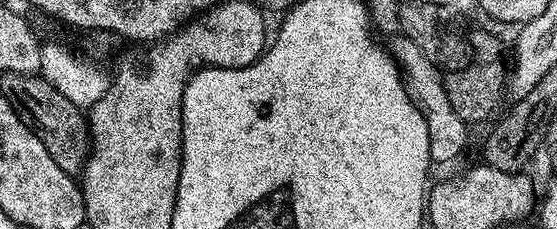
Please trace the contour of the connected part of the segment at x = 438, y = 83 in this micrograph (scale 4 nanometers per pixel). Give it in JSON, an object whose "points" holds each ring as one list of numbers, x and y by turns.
{"points":[[396,33,392,40,387,40,386,46,388,54,396,62,400,75,404,78,404,87,408,91,408,96,412,98,422,117,426,117,426,125,430,133,430,157,433,164,454,162,468,143,470,127,460,120,458,113,454,113,454,105,450,105,442,71,436,68,436,63,432,60,433,56,429,52,418,49,418,45,414,45,414,41,410,41,402,33]]}

